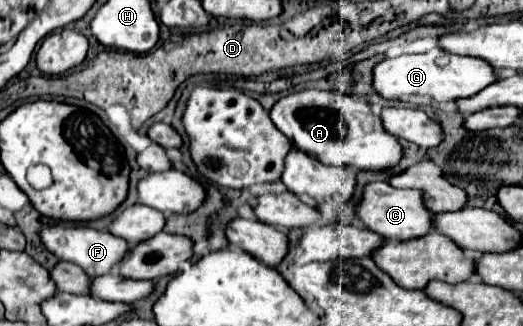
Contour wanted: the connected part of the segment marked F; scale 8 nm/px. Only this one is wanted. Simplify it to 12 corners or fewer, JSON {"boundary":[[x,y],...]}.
{"boundary":[[59,224],[43,244],[91,278],[113,272],[129,244],[111,232]]}

